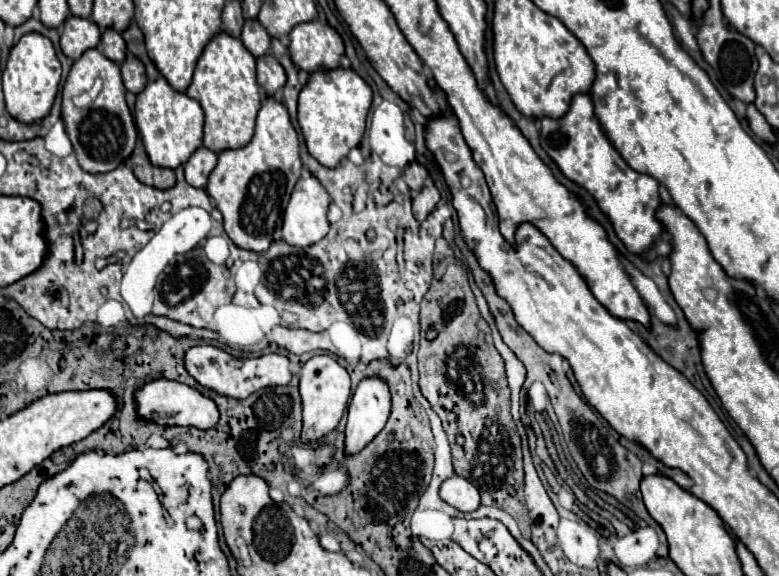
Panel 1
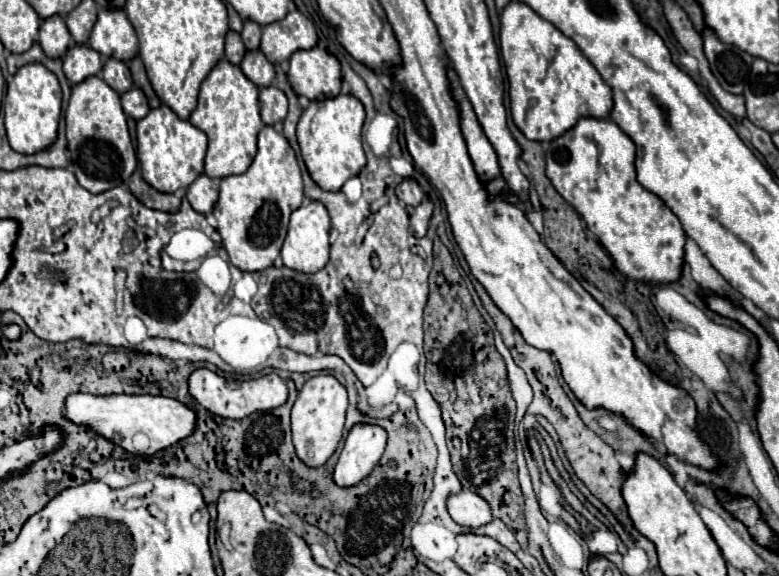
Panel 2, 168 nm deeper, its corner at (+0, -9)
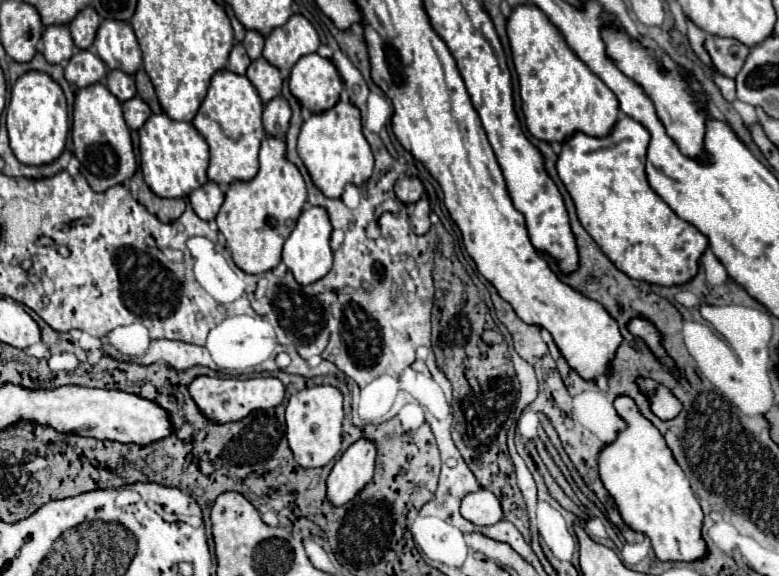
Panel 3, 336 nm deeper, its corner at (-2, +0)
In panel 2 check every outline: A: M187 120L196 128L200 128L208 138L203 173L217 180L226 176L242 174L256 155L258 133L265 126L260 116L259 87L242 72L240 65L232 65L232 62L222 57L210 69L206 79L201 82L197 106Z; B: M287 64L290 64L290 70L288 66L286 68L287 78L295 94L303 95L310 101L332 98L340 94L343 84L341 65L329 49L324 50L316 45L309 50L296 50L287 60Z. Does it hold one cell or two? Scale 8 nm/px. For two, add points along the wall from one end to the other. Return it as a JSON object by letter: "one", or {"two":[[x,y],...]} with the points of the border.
{"A":"one","B":"one"}

